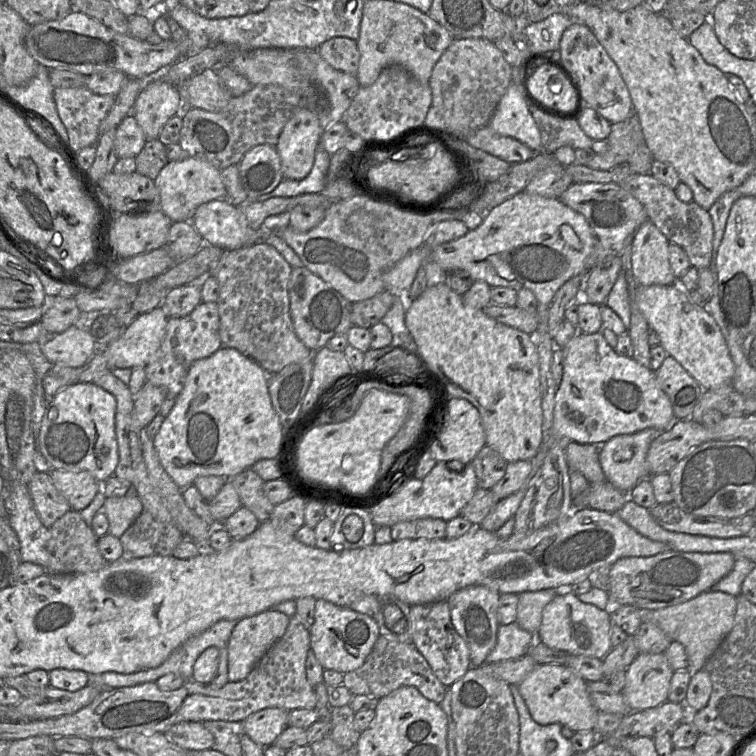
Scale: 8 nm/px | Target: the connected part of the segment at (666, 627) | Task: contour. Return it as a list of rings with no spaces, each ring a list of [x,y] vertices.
[[[709,589],[680,604],[655,610],[638,609],[638,611],[642,623],[656,625],[671,641],[677,641],[684,646],[688,657],[688,670],[694,673],[704,668],[708,659],[732,630],[736,609],[736,597]]]

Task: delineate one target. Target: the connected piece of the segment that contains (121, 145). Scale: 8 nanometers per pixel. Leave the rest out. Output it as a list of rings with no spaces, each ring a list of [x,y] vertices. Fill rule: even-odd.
[[[132,114],[126,116],[116,127],[114,148],[118,158],[136,157],[147,138]]]

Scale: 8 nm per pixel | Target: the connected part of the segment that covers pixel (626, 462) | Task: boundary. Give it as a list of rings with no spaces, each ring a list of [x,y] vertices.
[[[647,428],[633,434],[618,435],[599,447],[599,464],[607,482],[622,491],[630,491],[639,481],[649,478],[647,472],[646,456],[652,441],[660,432]]]

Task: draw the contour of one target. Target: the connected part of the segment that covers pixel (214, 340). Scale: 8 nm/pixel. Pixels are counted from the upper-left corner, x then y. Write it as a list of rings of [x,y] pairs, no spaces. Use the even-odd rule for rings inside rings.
[[[201,302],[187,316],[168,318],[161,345],[145,367],[146,381],[165,389],[168,397],[176,398],[184,387],[191,365],[211,356],[222,346],[219,329],[217,302]]]

